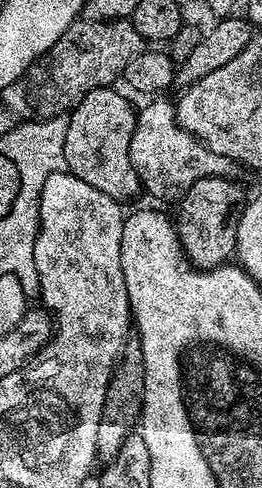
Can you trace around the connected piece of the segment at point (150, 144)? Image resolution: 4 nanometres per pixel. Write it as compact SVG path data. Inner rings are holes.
M154 97L143 111L137 112L134 132L130 138L130 160L143 192L147 191L154 199L181 200L196 181L204 177L233 176L236 164L233 159L212 153L195 135L189 135L178 126L178 112L175 104L166 97Z

